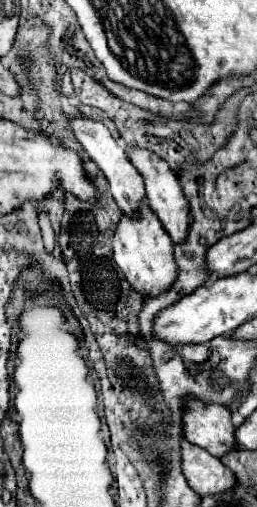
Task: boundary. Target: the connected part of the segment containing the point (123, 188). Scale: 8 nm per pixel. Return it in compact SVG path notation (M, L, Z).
M67 115L67 117L69 117L69 129L77 137L77 141L83 145L83 149L89 155L89 159L99 165L99 169L103 171L105 179L109 181L109 191L111 191L113 199L117 201L119 209L125 215L129 215L129 217L137 217L141 205L145 203L145 187L143 187L143 177L131 165L123 143L119 145L119 141L111 137L109 129L103 123L99 123L99 121L91 121L89 117L75 117L75 115Z

